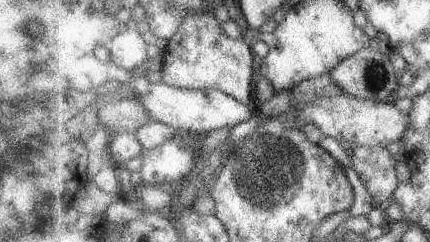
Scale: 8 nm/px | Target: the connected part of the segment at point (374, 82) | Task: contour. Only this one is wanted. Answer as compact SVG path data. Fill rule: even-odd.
M370 47L362 49L350 58L343 60L332 72L336 84L349 95L363 97L376 102L391 102L396 98L400 84L400 71L394 68L394 62L388 54L373 50Z

